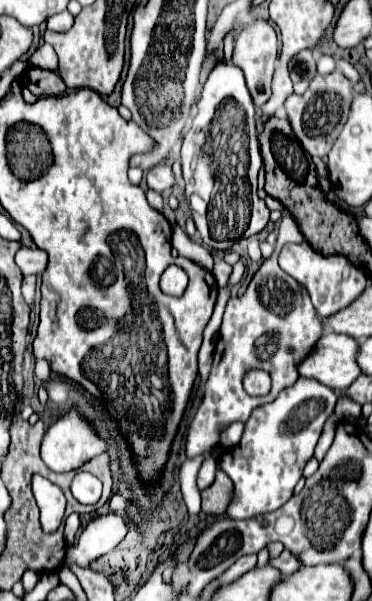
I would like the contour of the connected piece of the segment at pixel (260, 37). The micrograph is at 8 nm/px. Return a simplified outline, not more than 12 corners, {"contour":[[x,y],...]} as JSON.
{"contour":[[267,21],[237,35],[231,63],[255,107],[271,97],[277,35]]}

